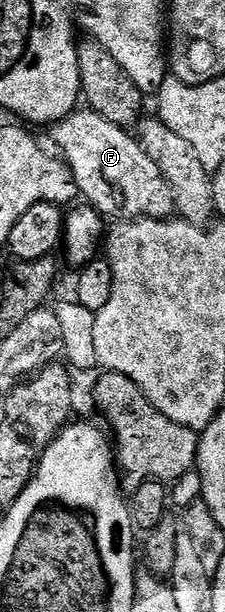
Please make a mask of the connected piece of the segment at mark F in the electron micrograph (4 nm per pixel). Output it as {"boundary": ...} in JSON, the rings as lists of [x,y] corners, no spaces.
{"boundary":[[[91,109],[74,110],[72,115],[52,124],[53,143],[69,166],[84,202],[104,212],[105,199],[125,219],[168,219],[174,214],[173,194],[159,173],[159,165],[147,157],[140,142],[126,128],[107,121]]]}

